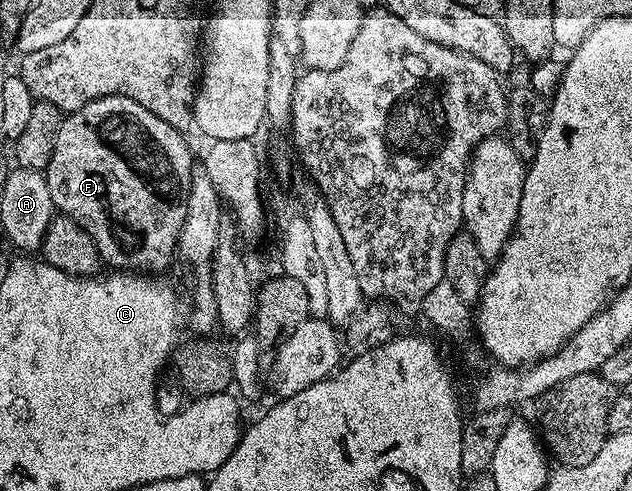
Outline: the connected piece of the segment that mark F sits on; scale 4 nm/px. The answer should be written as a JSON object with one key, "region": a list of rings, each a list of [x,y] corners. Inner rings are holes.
{"region":[[[106,95],[100,99],[89,101],[81,109],[70,112],[64,118],[62,125],[57,129],[57,141],[53,147],[53,157],[49,157],[49,165],[45,172],[47,184],[49,185],[49,197],[53,197],[53,205],[56,212],[61,215],[68,215],[93,241],[99,250],[100,260],[107,263],[108,268],[118,269],[123,273],[163,273],[171,263],[171,258],[176,258],[177,248],[179,245],[179,234],[185,225],[187,216],[187,202],[189,201],[189,189],[191,188],[191,173],[196,170],[197,163],[191,160],[191,147],[187,144],[188,136],[182,131],[173,129],[169,121],[161,121],[157,113],[149,113],[145,105],[133,101],[128,95]]]}

